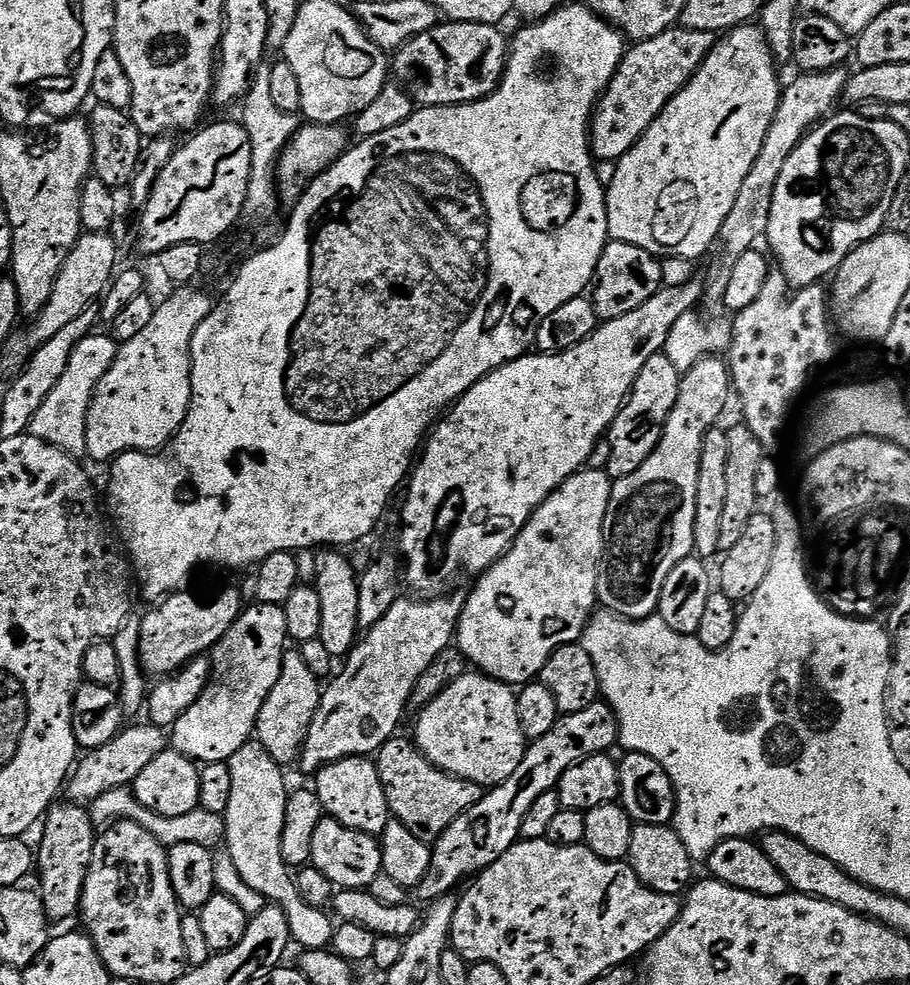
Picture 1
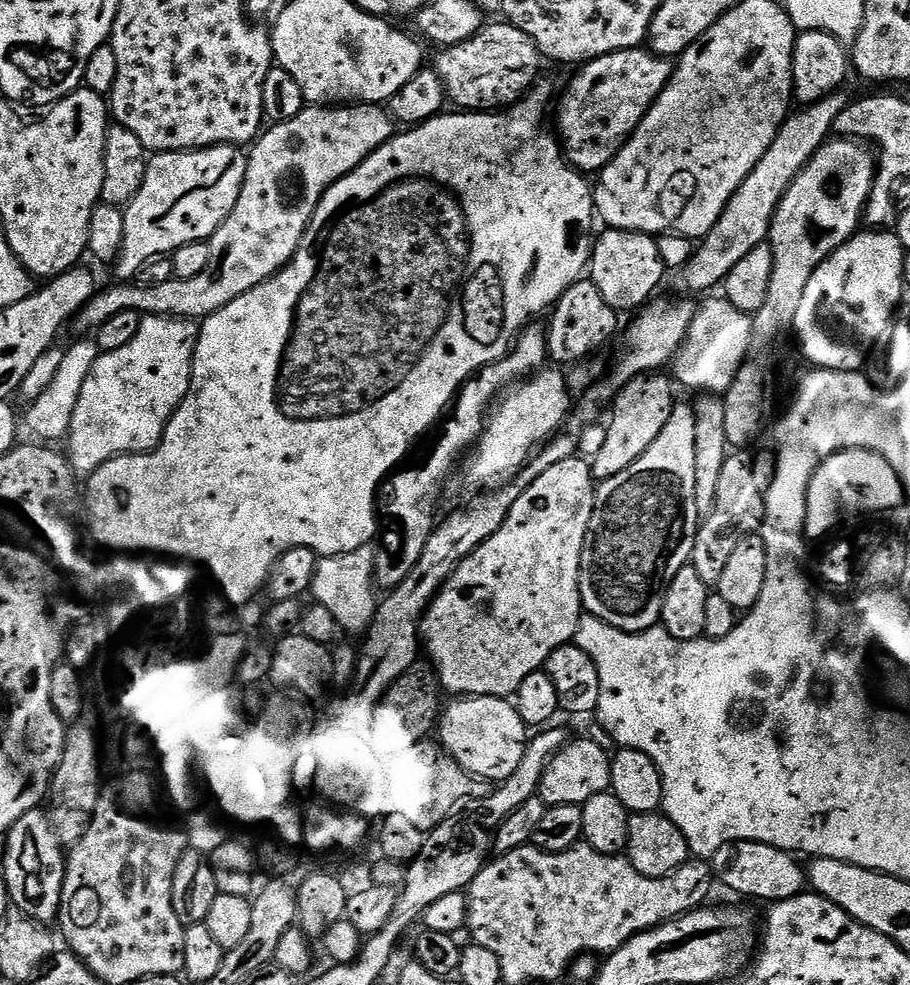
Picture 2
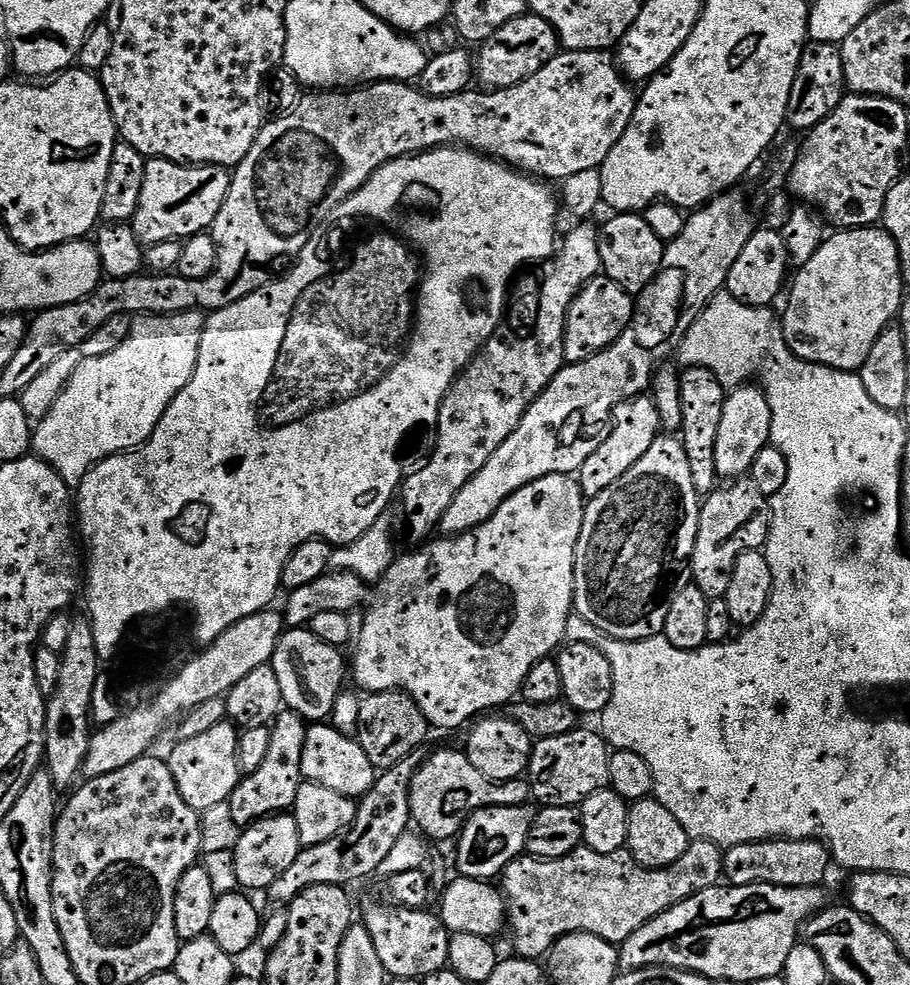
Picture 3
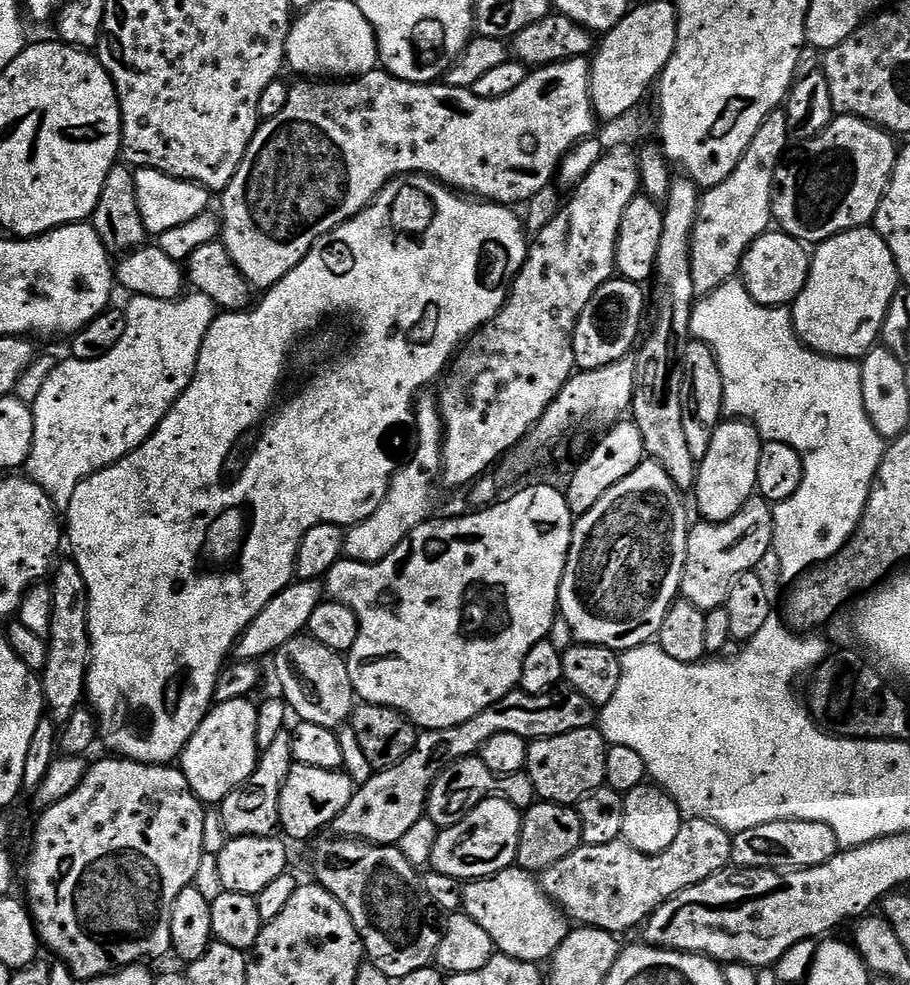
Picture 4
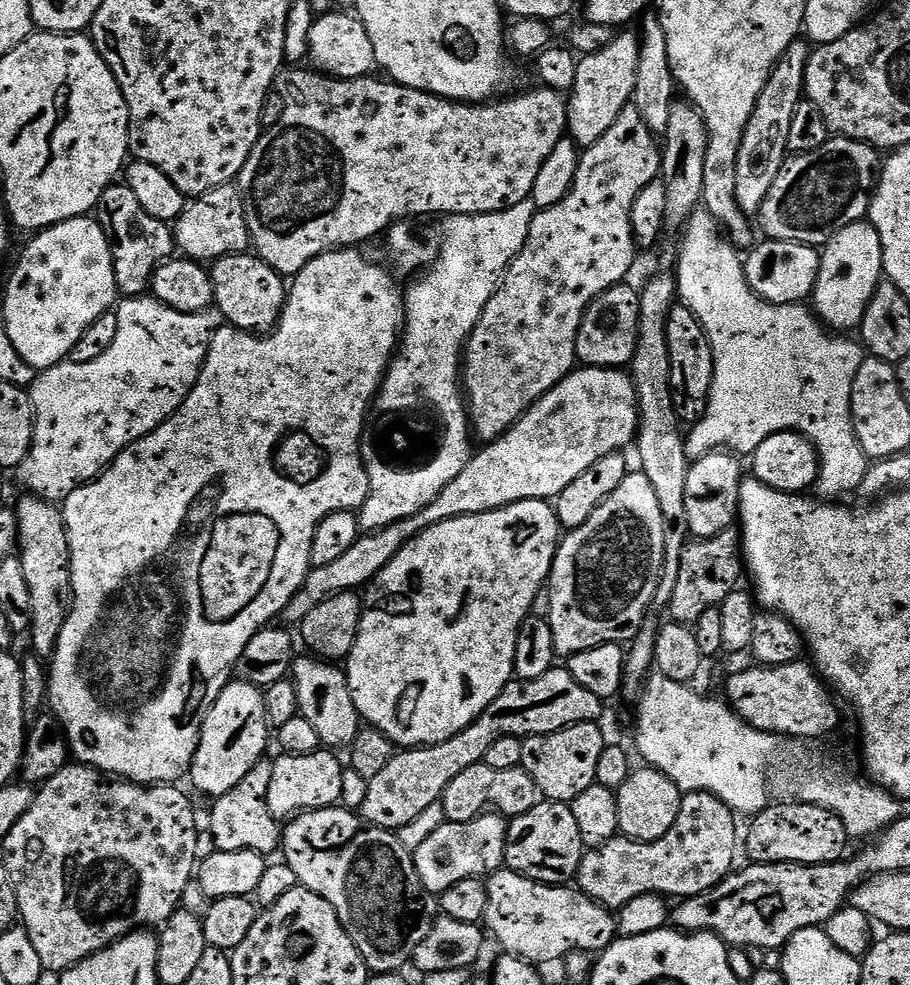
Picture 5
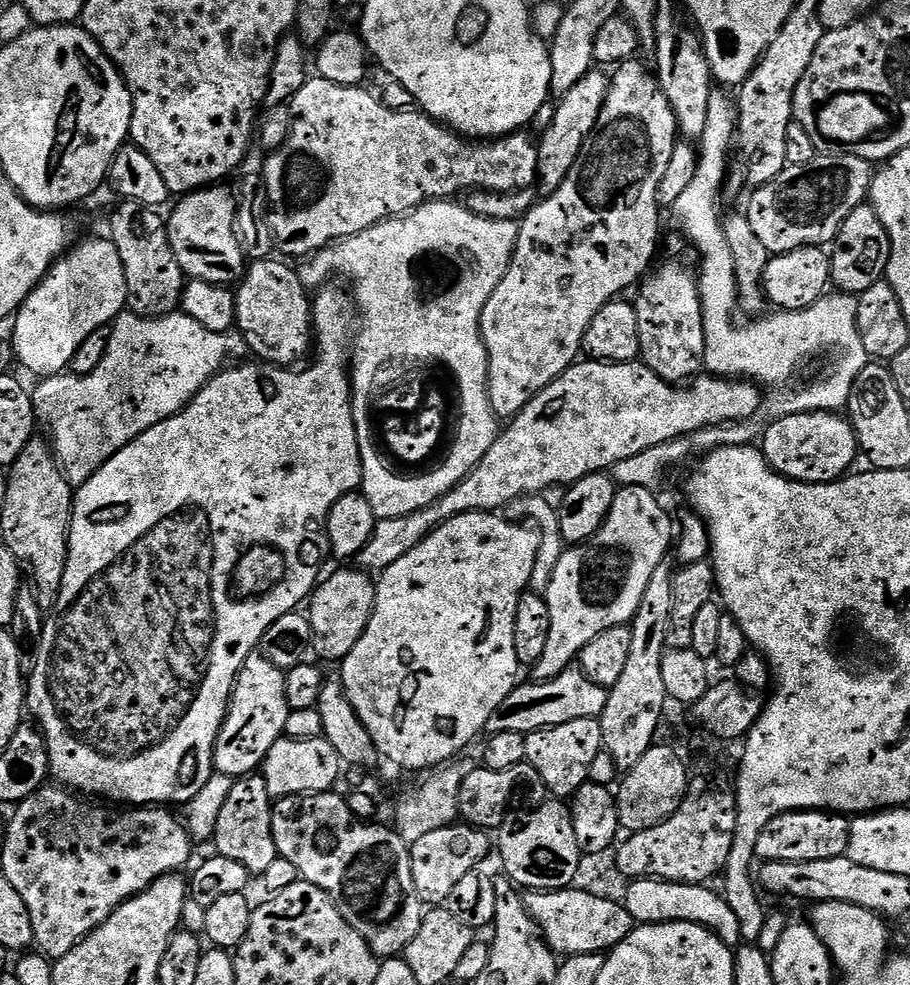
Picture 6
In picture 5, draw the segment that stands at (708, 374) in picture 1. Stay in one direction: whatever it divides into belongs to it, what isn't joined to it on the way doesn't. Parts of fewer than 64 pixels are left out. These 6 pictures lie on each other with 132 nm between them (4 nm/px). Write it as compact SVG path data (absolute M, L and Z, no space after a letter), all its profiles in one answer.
M639 470L629 471L628 476L622 482L622 486L618 486L618 490L614 490L614 494L610 494L610 498L602 506L598 506L598 510L594 510L594 514L590 514L590 518L582 526L571 529L561 539L559 548L556 549L556 557L552 563L552 575L548 577L547 587L550 590L551 609L547 618L548 625L552 627L554 634L554 646L556 647L557 657L567 658L575 652L582 650L590 650L594 646L602 646L603 644L623 644L627 645L645 627L648 616L648 608L653 607L652 599L658 590L658 582L660 581L660 571L662 570L662 562L664 561L664 539L662 538L662 509L658 507L658 497L654 495L654 486L650 486L650 478L646 478L644 473Z

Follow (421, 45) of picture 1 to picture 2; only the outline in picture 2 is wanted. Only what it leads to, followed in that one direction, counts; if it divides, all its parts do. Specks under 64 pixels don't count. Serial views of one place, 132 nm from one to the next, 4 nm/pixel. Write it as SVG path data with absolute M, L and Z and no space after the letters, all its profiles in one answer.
M510 22L485 23L470 38L437 52L436 73L442 78L447 99L460 110L500 110L515 104L537 83L542 63L534 38Z

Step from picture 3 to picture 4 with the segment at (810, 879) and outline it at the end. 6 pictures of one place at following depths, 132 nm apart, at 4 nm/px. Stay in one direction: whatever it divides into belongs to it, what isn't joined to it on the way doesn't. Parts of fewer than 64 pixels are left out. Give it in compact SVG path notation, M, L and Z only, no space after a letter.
M766 822L754 830L742 830L732 838L732 864L738 868L769 868L775 872L797 872L803 868L822 866L841 851L838 838L830 826L822 822Z

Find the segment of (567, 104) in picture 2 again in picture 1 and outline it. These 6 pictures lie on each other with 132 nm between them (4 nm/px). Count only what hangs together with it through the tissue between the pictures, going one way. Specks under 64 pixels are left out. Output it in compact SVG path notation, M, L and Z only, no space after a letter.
M673 26L666 29L649 40L641 40L633 43L625 51L622 62L618 66L614 78L608 83L603 96L596 102L596 110L592 114L592 127L590 129L590 143L593 157L597 161L609 160L615 162L623 158L627 152L640 141L642 134L658 118L658 114L678 94L678 90L684 88L684 83L695 74L700 63L710 54L714 43L713 33L702 30L690 30L683 26Z

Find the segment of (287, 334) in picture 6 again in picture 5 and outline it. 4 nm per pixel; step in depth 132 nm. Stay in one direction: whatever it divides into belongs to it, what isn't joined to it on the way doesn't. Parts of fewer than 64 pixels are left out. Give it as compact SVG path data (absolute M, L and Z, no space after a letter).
M255 254L222 256L211 265L210 271L216 294L215 307L231 327L257 334L267 334L275 328L288 300L285 277Z

